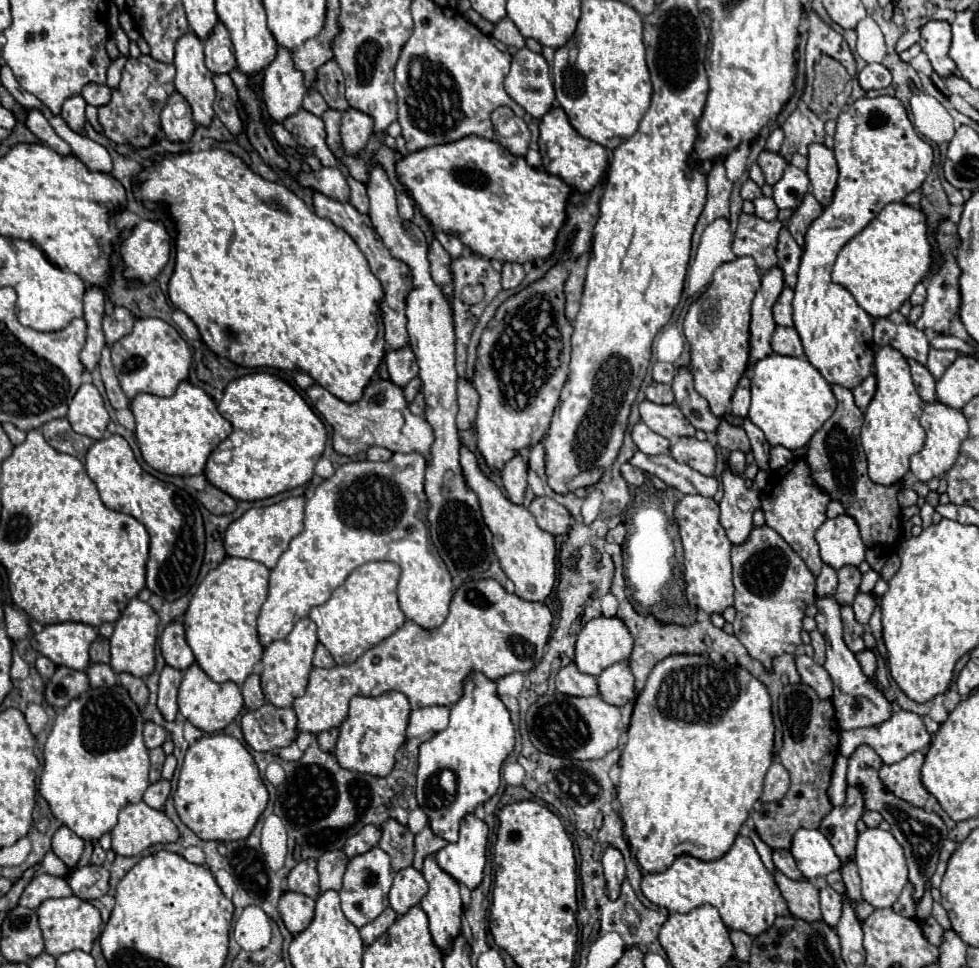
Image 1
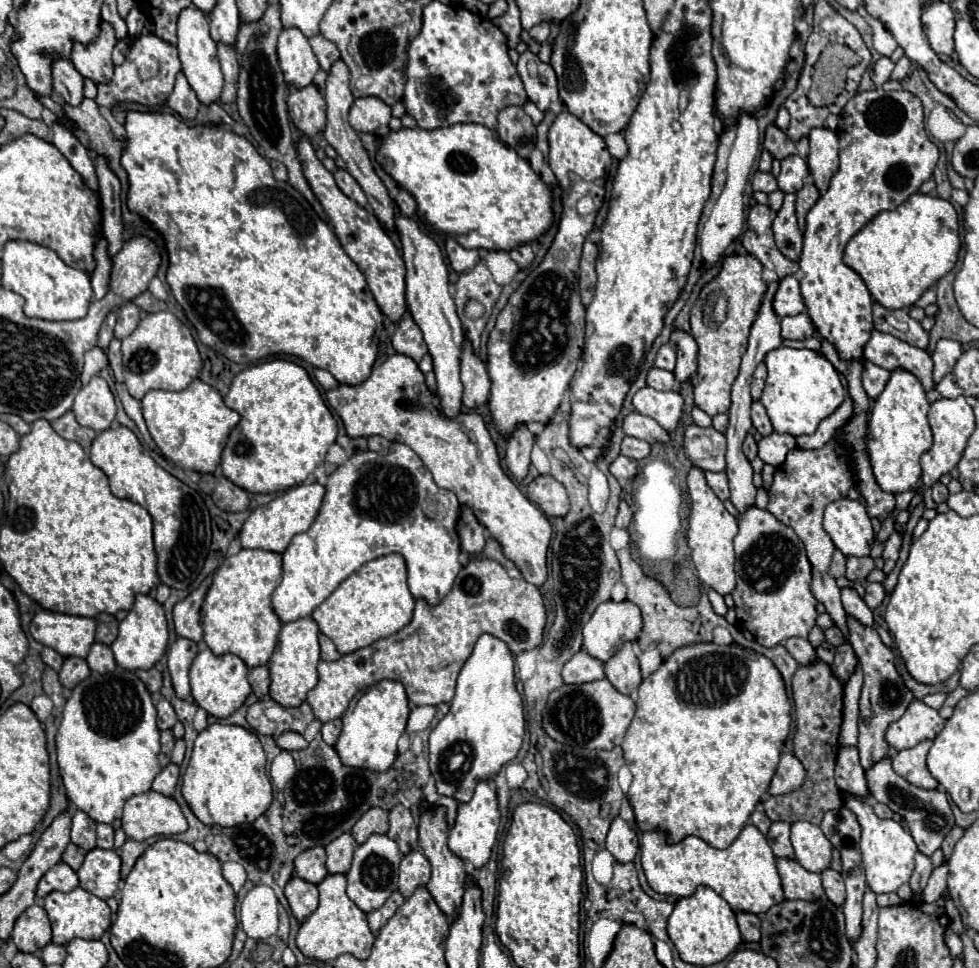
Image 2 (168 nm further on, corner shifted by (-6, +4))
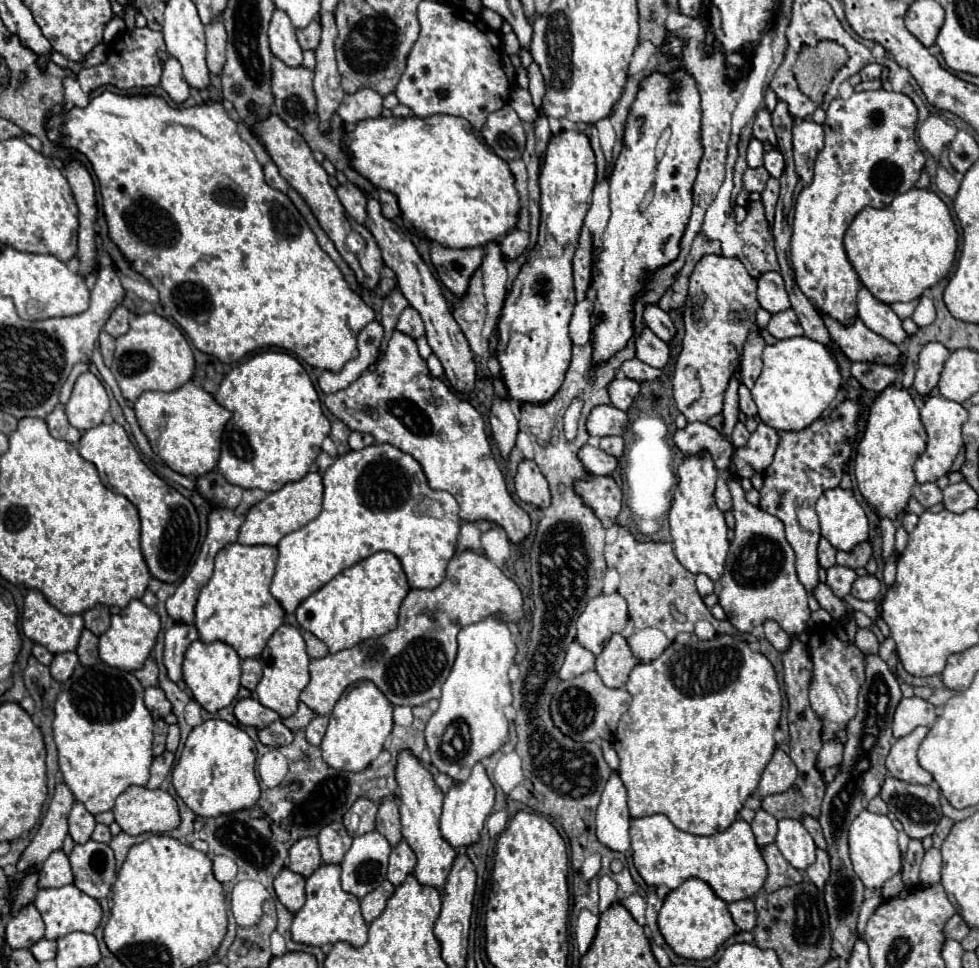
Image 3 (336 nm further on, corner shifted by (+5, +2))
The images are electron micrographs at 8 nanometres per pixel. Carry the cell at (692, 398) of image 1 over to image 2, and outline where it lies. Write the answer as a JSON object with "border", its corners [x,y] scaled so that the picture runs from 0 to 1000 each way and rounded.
{"border":[[[688,340],[684,350],[691,354],[691,365],[693,365],[693,375],[691,375],[691,381],[688,381],[688,387],[691,392],[697,396],[701,392],[705,392],[709,385],[711,385],[711,365],[713,365],[713,358],[711,358],[711,352],[705,344],[701,342],[695,342],[695,340]]]}

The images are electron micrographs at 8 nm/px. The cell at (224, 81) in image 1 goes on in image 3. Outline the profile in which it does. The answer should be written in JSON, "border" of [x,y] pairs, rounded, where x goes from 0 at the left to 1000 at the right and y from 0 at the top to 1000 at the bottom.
{"border":[[[226,18],[213,24],[213,28],[209,28],[209,38],[211,38],[211,69],[218,77],[226,77],[232,46],[232,34],[226,24]]]}

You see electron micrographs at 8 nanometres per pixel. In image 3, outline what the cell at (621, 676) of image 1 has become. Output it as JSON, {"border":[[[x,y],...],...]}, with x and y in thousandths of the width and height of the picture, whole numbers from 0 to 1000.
{"border":[[[626,656],[622,660],[622,664],[616,668],[614,677],[610,679],[608,693],[612,695],[614,704],[620,710],[632,712],[632,710],[636,710],[640,706],[642,695],[647,693],[647,689],[651,685],[653,683],[647,679],[647,675],[645,675],[638,658]]]}

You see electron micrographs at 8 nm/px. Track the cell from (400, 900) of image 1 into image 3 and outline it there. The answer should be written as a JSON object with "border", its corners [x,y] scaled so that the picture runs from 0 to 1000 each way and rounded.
{"border":[[[410,869],[406,875],[399,877],[399,883],[397,883],[397,902],[395,902],[397,910],[403,916],[408,916],[416,908],[416,904],[422,902],[424,892],[426,892],[424,881],[414,869]]]}

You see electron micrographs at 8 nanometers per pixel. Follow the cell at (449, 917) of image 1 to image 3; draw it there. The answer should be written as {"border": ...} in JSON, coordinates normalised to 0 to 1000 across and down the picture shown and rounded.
{"border":[[[418,776],[408,778],[406,809],[408,809],[406,823],[408,823],[408,838],[410,838],[410,861],[412,861],[412,867],[418,871],[418,875],[426,883],[426,896],[424,896],[422,904],[426,906],[426,910],[430,914],[453,920],[457,904],[465,889],[465,877],[448,861],[453,821],[450,821],[448,813],[444,811],[442,801]]]}

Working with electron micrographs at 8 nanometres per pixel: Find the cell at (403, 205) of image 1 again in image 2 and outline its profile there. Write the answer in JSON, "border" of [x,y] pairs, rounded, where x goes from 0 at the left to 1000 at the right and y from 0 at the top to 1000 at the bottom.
{"border":[[[409,195],[409,199],[402,204],[402,208],[404,208],[404,212],[407,212],[409,222],[413,222],[413,224],[419,224],[419,222],[425,218],[425,208],[423,208],[423,204],[421,204],[417,197],[413,197],[413,195]]]}

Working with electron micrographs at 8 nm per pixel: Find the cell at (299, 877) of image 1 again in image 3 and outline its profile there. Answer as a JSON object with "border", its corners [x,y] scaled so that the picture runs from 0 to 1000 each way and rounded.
{"border":[[[305,867],[295,877],[295,898],[305,902],[307,906],[316,906],[328,894],[328,881],[324,875],[324,867]]]}

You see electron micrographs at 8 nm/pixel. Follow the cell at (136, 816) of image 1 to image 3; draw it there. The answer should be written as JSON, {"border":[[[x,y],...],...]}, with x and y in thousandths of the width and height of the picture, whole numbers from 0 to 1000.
{"border":[[[132,813],[115,834],[117,850],[130,863],[171,861],[183,852],[181,827],[164,815]]]}

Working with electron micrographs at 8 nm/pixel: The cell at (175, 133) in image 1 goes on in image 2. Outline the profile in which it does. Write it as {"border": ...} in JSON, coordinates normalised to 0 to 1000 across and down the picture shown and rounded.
{"border":[[[186,73],[180,77],[180,90],[178,90],[176,98],[172,100],[172,108],[178,115],[182,115],[188,123],[198,123],[200,121],[204,104],[200,100],[198,92],[192,88],[192,84],[190,84],[190,80],[188,80]]]}

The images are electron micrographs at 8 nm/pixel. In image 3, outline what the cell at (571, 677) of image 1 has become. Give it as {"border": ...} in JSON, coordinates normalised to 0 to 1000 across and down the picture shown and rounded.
{"border":[[[585,662],[579,670],[577,677],[577,685],[571,691],[571,701],[579,704],[579,701],[587,701],[600,693],[604,693],[608,689],[608,679],[604,673],[596,670],[589,662]]]}

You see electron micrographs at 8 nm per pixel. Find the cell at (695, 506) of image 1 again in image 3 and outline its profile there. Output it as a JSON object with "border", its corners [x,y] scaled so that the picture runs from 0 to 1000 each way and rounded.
{"border":[[[724,470],[718,472],[702,472],[692,485],[694,499],[687,509],[687,522],[683,528],[687,567],[694,582],[706,592],[718,592],[726,600],[732,600],[741,586],[741,575],[745,567],[743,557],[743,540],[739,530],[732,526],[728,515],[728,505],[732,497],[732,485]]]}

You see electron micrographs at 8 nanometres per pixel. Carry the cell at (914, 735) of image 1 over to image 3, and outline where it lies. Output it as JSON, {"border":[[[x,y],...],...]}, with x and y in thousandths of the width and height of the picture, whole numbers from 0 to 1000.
{"border":[[[931,720],[931,722],[920,722],[920,726],[916,728],[914,735],[914,743],[912,743],[912,761],[924,761],[928,759],[933,753],[945,749],[945,751],[953,751],[957,739],[955,739],[955,730],[939,720]]]}

